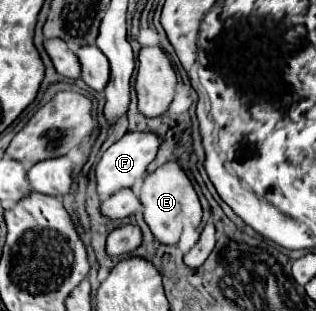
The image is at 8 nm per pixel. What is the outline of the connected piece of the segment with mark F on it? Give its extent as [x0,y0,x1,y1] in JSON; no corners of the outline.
[97,131,161,197]

